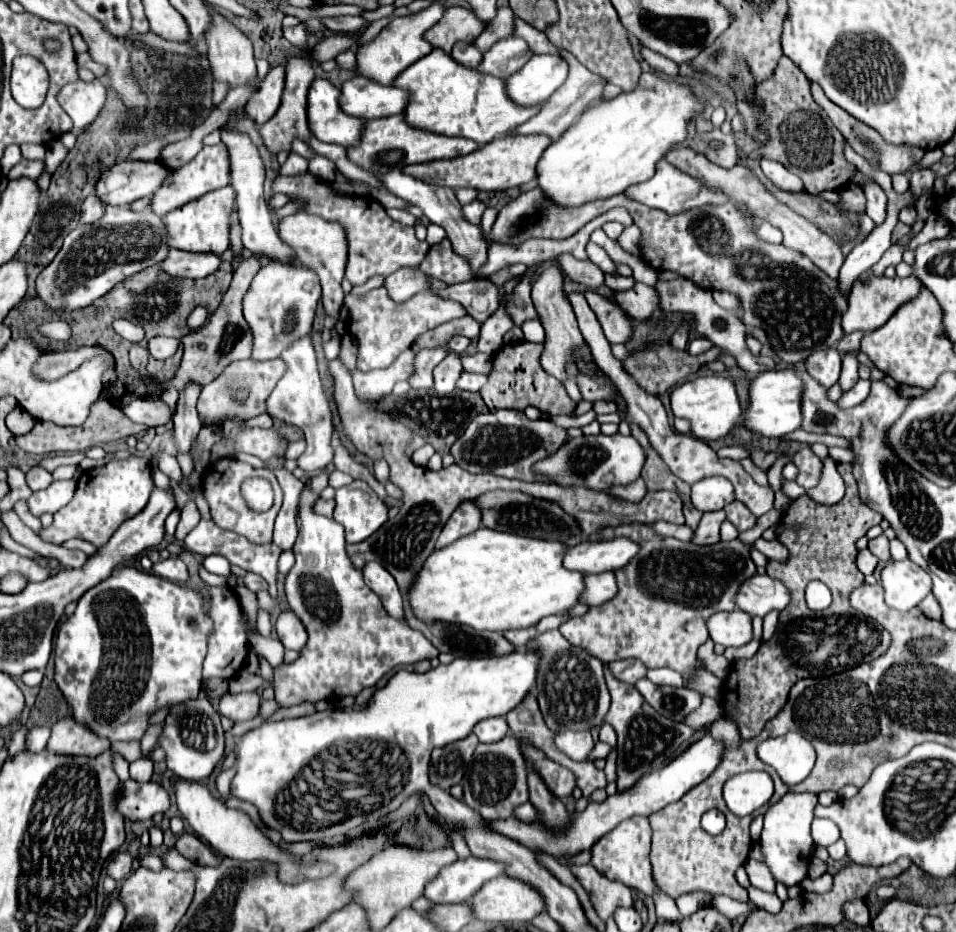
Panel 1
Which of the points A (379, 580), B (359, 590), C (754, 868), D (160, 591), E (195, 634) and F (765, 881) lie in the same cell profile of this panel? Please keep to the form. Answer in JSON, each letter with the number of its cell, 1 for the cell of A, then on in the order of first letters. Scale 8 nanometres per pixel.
{"A":1,"B":2,"C":3,"D":4,"E":4,"F":3}

